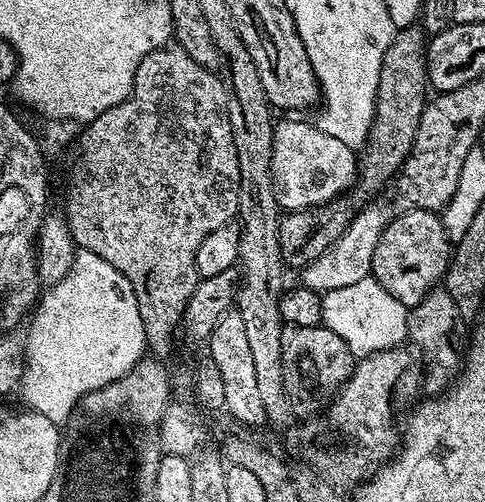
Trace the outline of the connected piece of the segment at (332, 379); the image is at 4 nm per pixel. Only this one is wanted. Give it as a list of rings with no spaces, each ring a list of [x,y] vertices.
[[[286,326],[280,346],[283,347],[283,386],[293,407],[298,410],[303,408],[306,414],[317,413],[329,404],[354,372],[355,353],[351,352],[342,336],[328,327]]]

